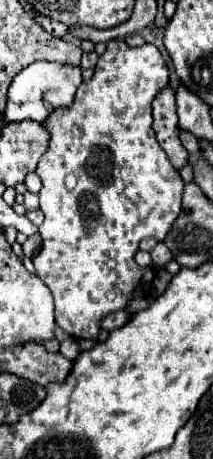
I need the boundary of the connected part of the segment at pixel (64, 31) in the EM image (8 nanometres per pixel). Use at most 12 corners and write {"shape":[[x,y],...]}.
{"shape":[[34,16],[50,34],[68,36],[68,26],[46,16]]}

